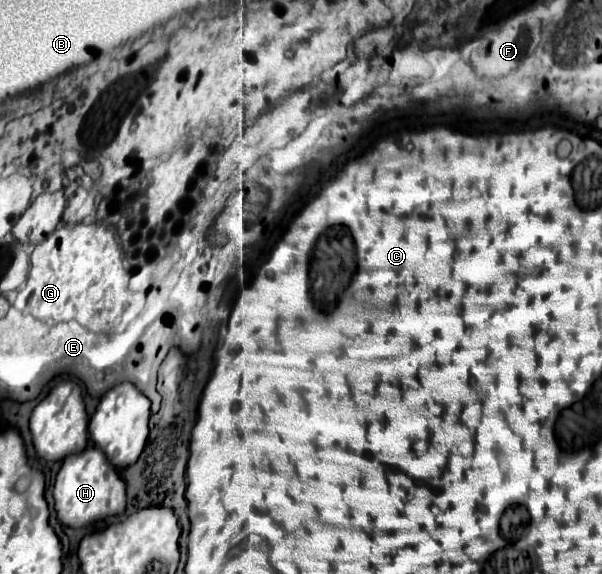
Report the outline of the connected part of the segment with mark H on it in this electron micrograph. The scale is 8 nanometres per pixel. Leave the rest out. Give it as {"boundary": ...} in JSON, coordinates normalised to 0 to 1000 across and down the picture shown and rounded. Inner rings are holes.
{"boundary":[[[146,777],[140,787],[120,791],[103,805],[86,861],[93,875],[93,902],[113,920],[140,920],[183,899],[196,899],[209,889],[206,836],[159,777]]]}

